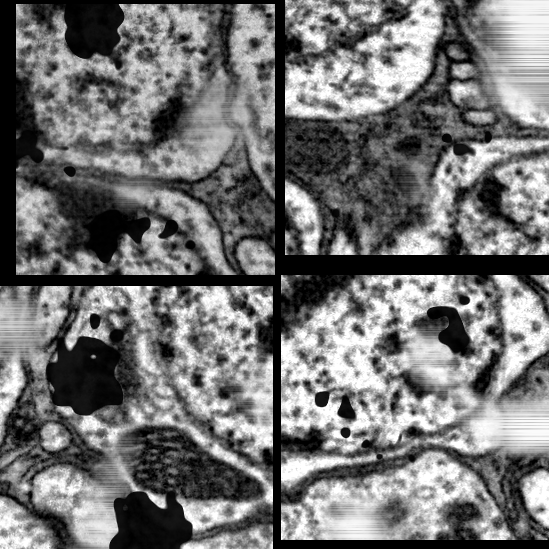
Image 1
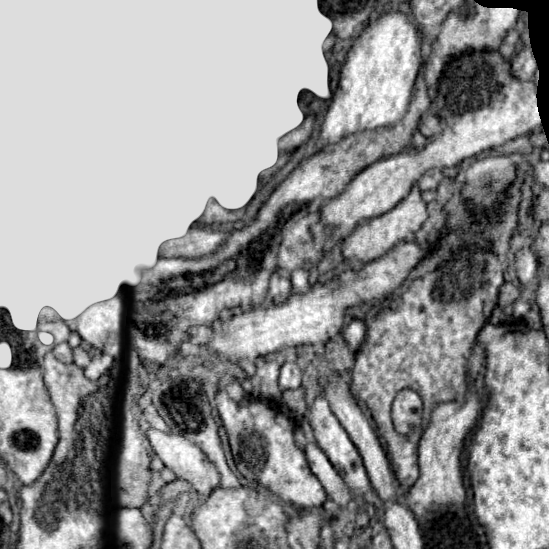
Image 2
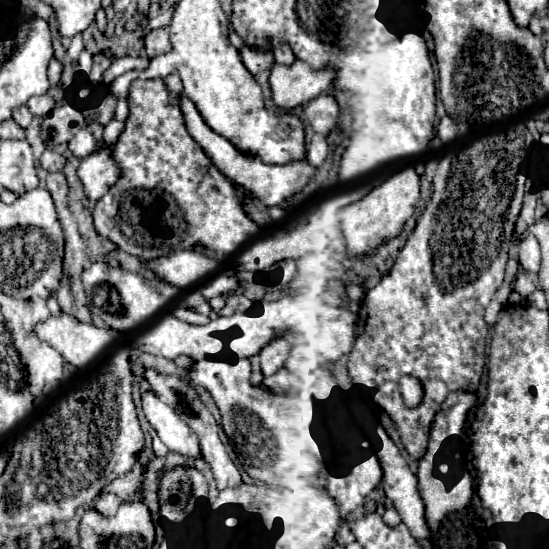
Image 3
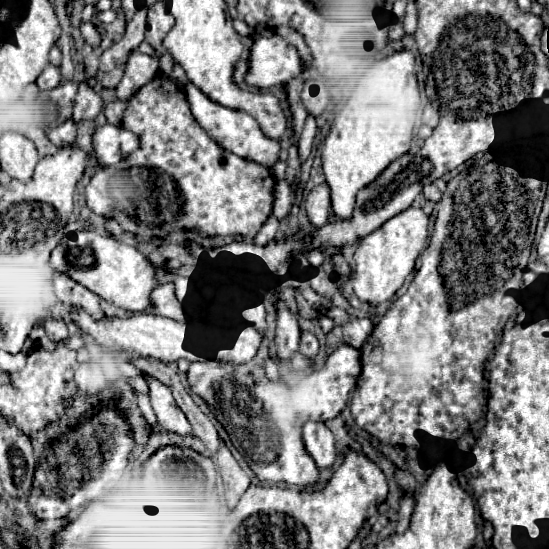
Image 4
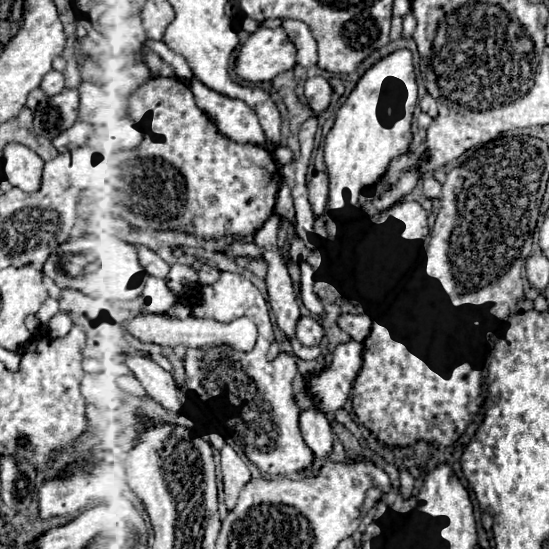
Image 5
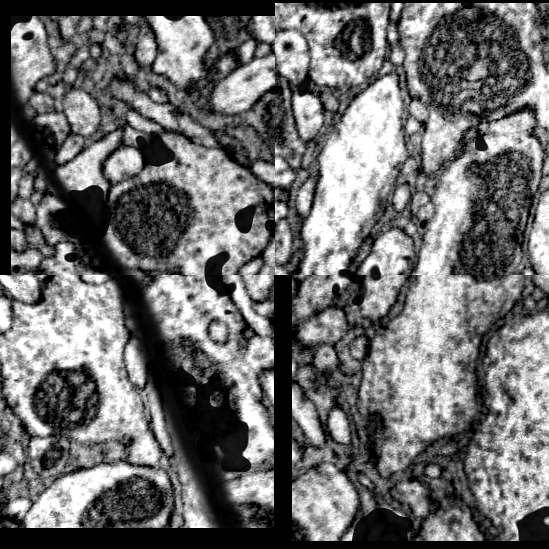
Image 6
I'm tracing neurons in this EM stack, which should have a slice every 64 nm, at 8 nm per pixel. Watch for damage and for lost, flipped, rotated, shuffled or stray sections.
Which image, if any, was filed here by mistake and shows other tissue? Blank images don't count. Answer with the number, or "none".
1

